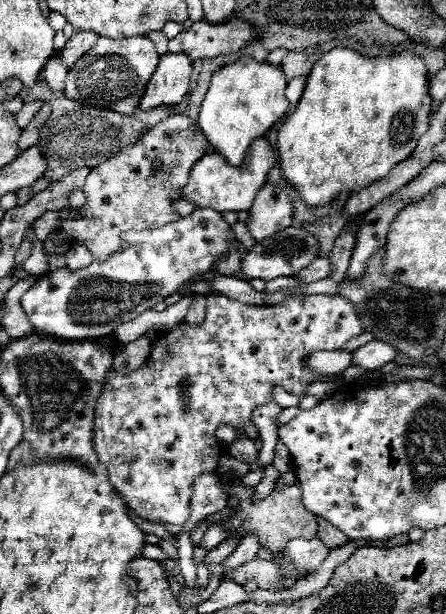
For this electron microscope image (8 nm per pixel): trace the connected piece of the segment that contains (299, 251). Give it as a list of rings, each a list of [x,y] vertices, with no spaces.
[[[289,226],[287,230],[281,230],[279,234],[273,234],[261,242],[257,242],[247,258],[241,262],[243,278],[263,278],[263,280],[273,280],[277,276],[295,276],[303,268],[307,268],[315,258],[319,256],[319,240],[303,230],[301,226]]]

